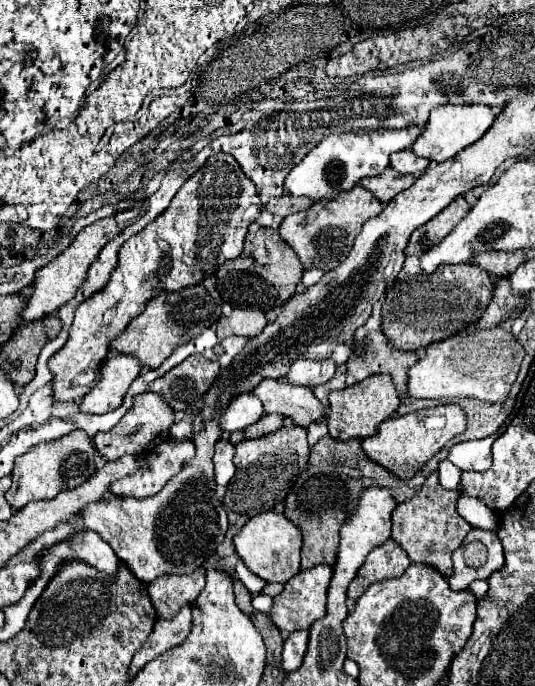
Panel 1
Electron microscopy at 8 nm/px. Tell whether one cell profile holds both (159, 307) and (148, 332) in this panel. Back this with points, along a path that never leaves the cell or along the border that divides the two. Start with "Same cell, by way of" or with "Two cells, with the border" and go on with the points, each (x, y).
Same cell, by way of (158, 320)

